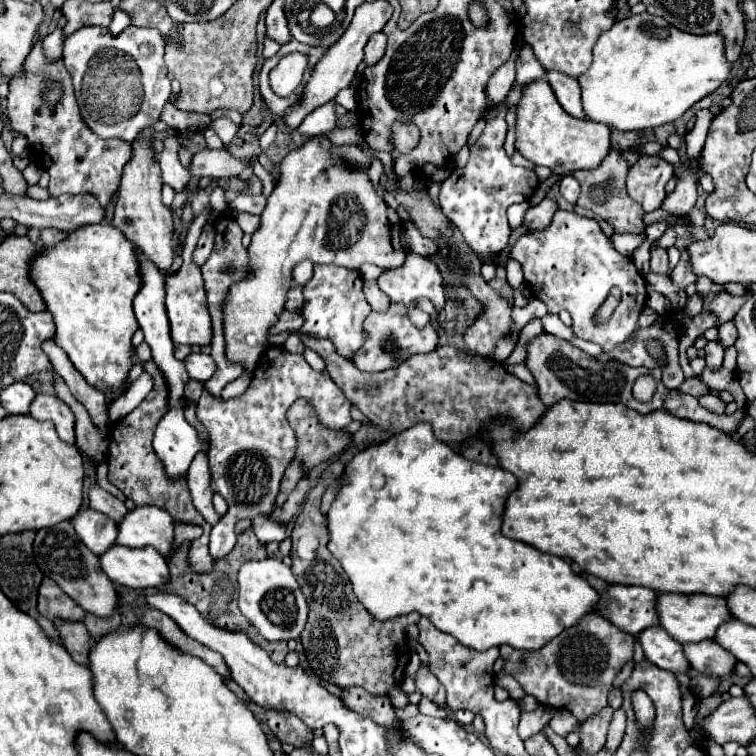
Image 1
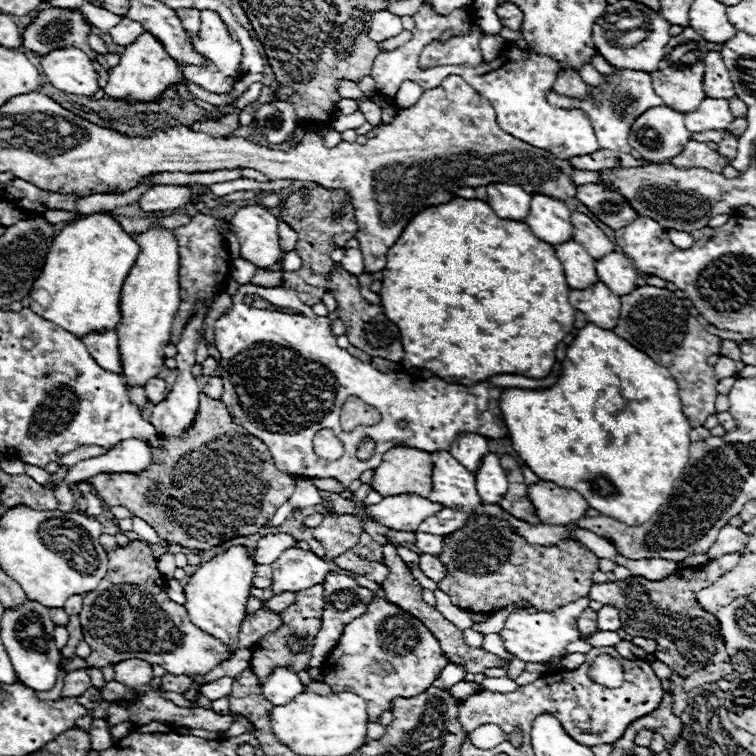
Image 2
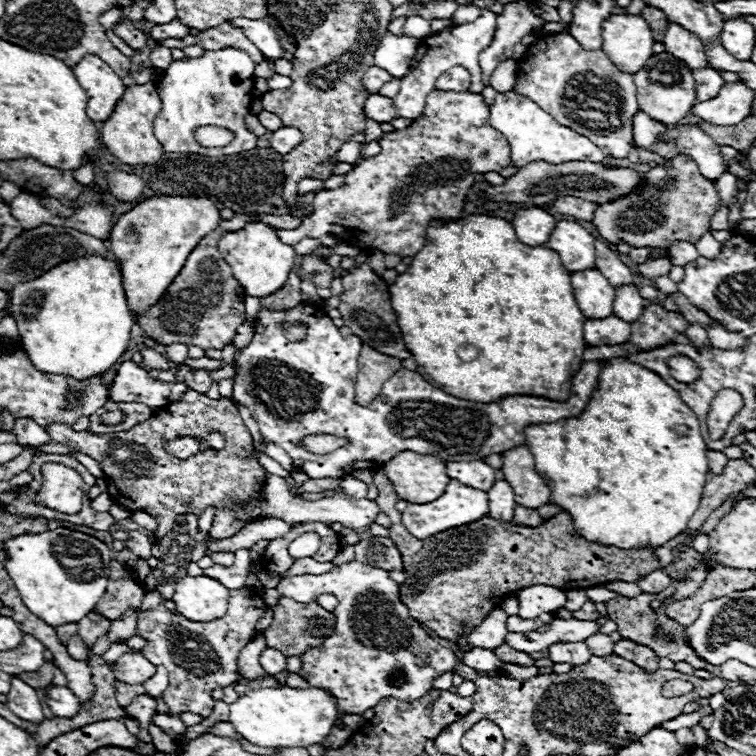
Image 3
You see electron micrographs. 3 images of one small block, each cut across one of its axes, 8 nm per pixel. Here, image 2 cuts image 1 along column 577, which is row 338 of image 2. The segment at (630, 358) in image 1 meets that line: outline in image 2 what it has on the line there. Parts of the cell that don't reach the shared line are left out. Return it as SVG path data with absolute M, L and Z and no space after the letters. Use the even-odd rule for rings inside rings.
M242 284L232 296L232 308L216 320L214 344L224 356L224 362L220 362L218 368L224 374L224 394L220 400L228 406L236 424L268 446L276 468L282 472L308 478L336 478L348 488L362 472L378 468L382 454L394 446L436 452L448 450L460 432L476 432L486 438L504 438L508 434L498 408L502 388L490 388L484 382L458 386L440 378L414 380L398 372L384 374L372 364L360 362L338 348L336 336L330 334L330 320L316 316L290 288ZM244 294L256 294L274 306L296 308L298 312L284 314L276 310L258 310L242 302ZM348 396L358 396L380 410L380 426L360 426L354 432L344 432L340 428L340 412ZM398 420L406 420L408 426L398 428ZM322 428L330 428L344 446L344 454L336 462L322 460L312 450L312 438ZM364 438L370 438L376 444L374 454L368 460L356 456Z

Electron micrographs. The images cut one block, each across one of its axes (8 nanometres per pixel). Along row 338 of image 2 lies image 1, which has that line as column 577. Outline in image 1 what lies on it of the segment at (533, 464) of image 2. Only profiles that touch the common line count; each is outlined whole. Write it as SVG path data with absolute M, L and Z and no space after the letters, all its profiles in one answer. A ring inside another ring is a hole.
M416 424L416 426L412 426L412 430L400 432L394 438L360 452L346 466L344 484L338 490L338 496L332 502L330 512L328 512L328 530L330 530L328 548L340 560L344 572L348 574L348 578L354 586L356 598L368 608L368 612L372 616L376 616L376 620L390 620L390 618L396 618L396 616L402 616L402 614L418 612L420 616L426 616L440 632L446 632L446 634L454 636L460 644L464 644L468 648L474 648L478 652L488 650L492 646L502 646L502 644L508 644L508 646L518 648L518 650L540 650L550 640L554 640L558 634L576 626L586 614L590 614L596 608L596 604L600 600L600 594L588 584L588 580L584 576L578 576L564 558L552 556L552 554L546 554L546 552L538 552L530 544L510 540L502 534L500 528L502 528L504 506L506 506L508 496L516 490L516 484L518 484L516 476L510 474L508 470L484 466L484 464L472 462L464 456L456 456L456 452L452 452L452 448L448 448L446 444L440 444L440 440L436 440L432 436L432 430L426 424ZM376 472L382 472L384 478L386 478L386 486L380 488L380 490L372 488L372 476Z

